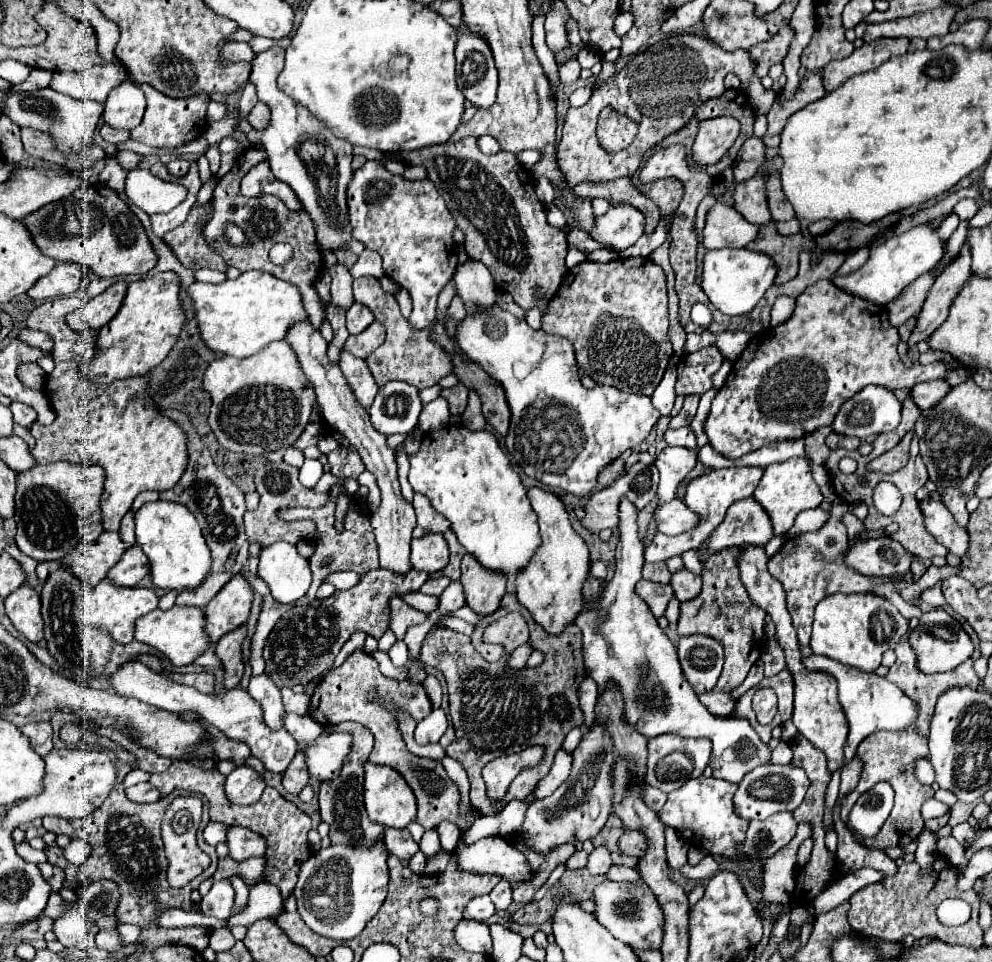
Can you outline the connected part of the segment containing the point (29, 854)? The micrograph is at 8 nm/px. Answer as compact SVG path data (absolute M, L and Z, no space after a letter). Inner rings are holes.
M26 841L24 843L18 843L16 845L16 853L24 859L24 861L30 861L30 863L46 863L46 853L44 851L38 851L38 849L32 849Z

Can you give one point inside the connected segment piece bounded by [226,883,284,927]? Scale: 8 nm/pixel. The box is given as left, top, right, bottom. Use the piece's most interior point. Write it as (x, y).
(265, 900)

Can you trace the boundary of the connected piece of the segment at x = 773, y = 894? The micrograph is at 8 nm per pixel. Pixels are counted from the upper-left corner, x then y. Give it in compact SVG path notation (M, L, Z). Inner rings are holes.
M800 823L794 839L782 847L776 855L772 855L764 863L764 889L762 895L774 903L790 903L792 901L792 887L794 887L794 865L796 865L796 851L804 839L812 835L810 823Z

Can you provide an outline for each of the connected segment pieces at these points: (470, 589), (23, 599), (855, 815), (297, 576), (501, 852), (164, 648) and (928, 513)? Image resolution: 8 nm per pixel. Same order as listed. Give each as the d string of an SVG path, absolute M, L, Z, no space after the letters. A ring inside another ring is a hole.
M464 555L462 557L462 575L460 583L464 585L464 595L468 607L472 607L480 615L490 615L500 607L500 599L506 593L506 575L498 575L498 571L486 571L478 561L474 561L474 555Z
M24 583L10 597L4 599L6 615L14 627L28 639L38 643L44 637L44 619L40 613L40 593Z
M879 782L854 803L846 825L848 829L854 829L860 839L874 839L874 835L882 829L882 823L888 819L893 805L892 787L887 782Z
M274 543L260 553L258 575L268 583L272 597L280 603L294 603L306 595L312 573L308 561L290 543Z
M484 837L476 843L458 843L454 849L456 863L462 871L496 873L508 881L530 879L526 857L516 851L504 837Z
M174 605L168 611L154 609L148 615L140 617L136 621L136 641L148 643L156 647L160 653L164 653L174 665L188 665L194 663L198 655L202 655L206 649L210 649L214 643L210 643L210 637L206 635L206 621L204 621L204 611L198 607L178 607Z
M924 499L920 501L922 513L924 513L924 523L926 529L934 535L938 543L942 543L950 553L964 557L970 545L968 533L960 529L952 517L952 513L946 509L944 503L934 501L934 499Z

